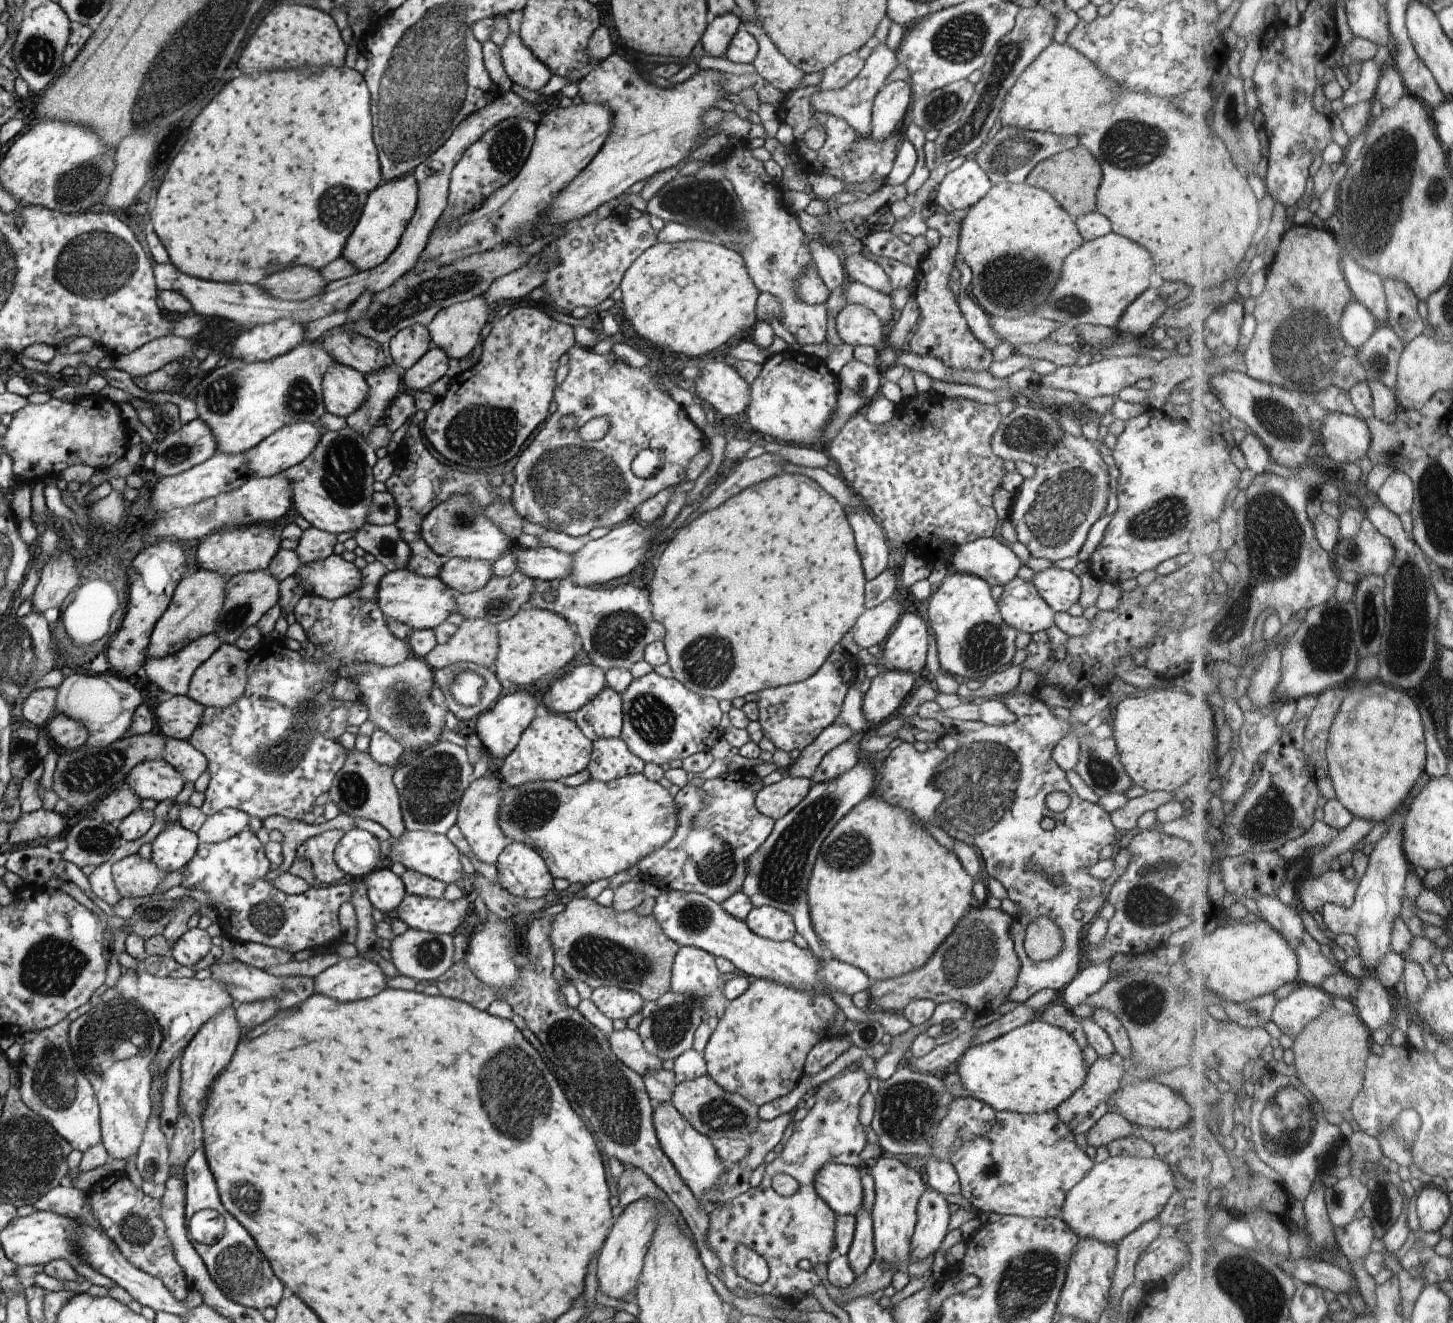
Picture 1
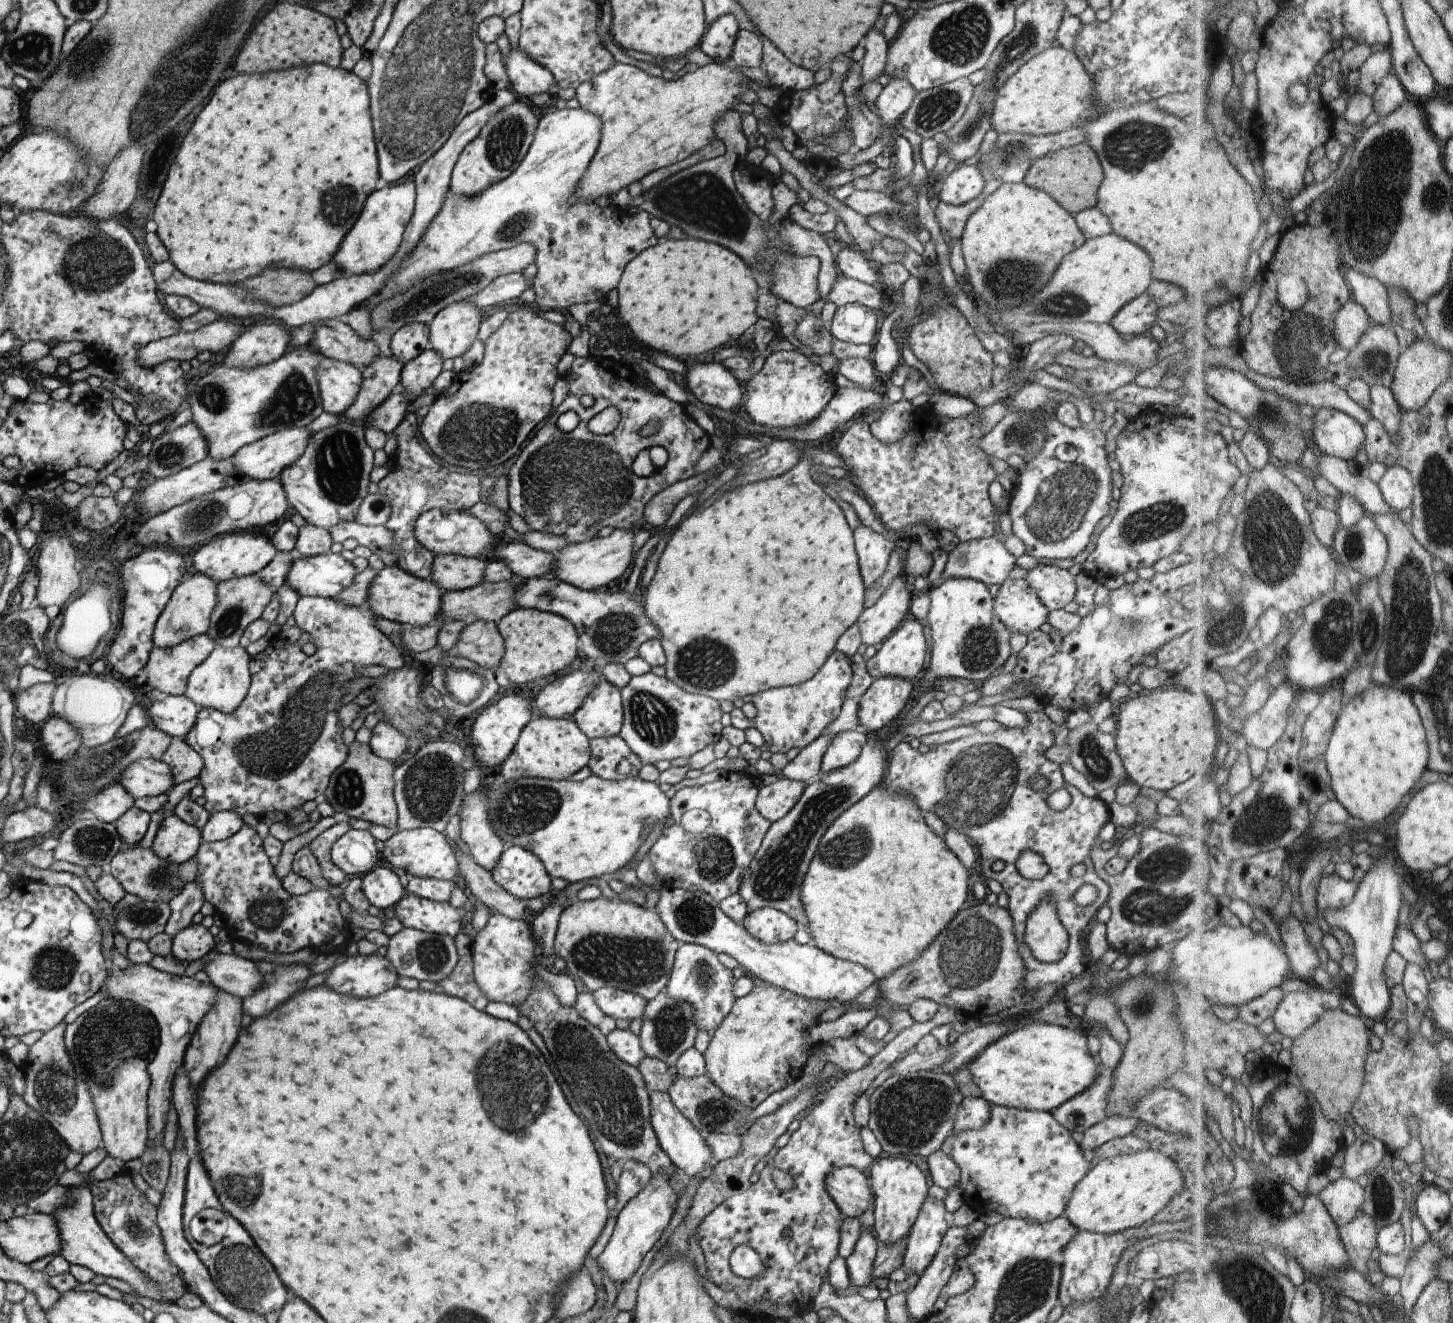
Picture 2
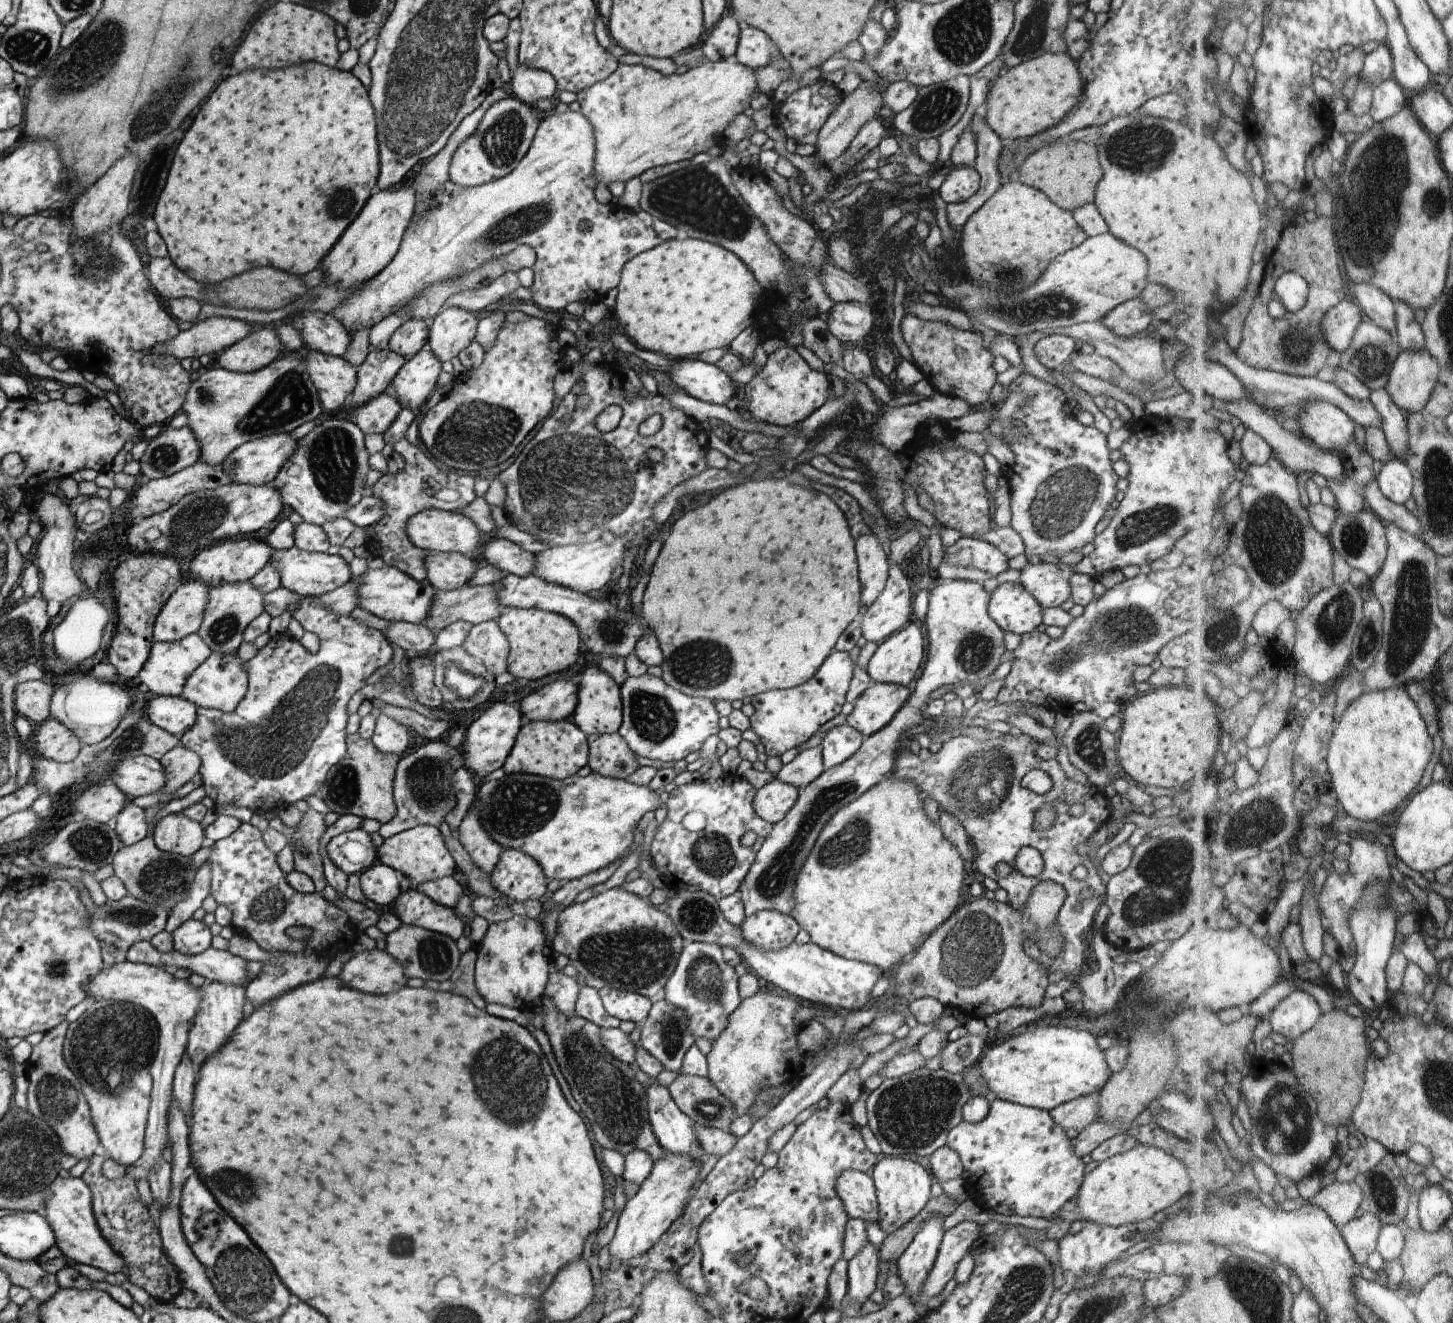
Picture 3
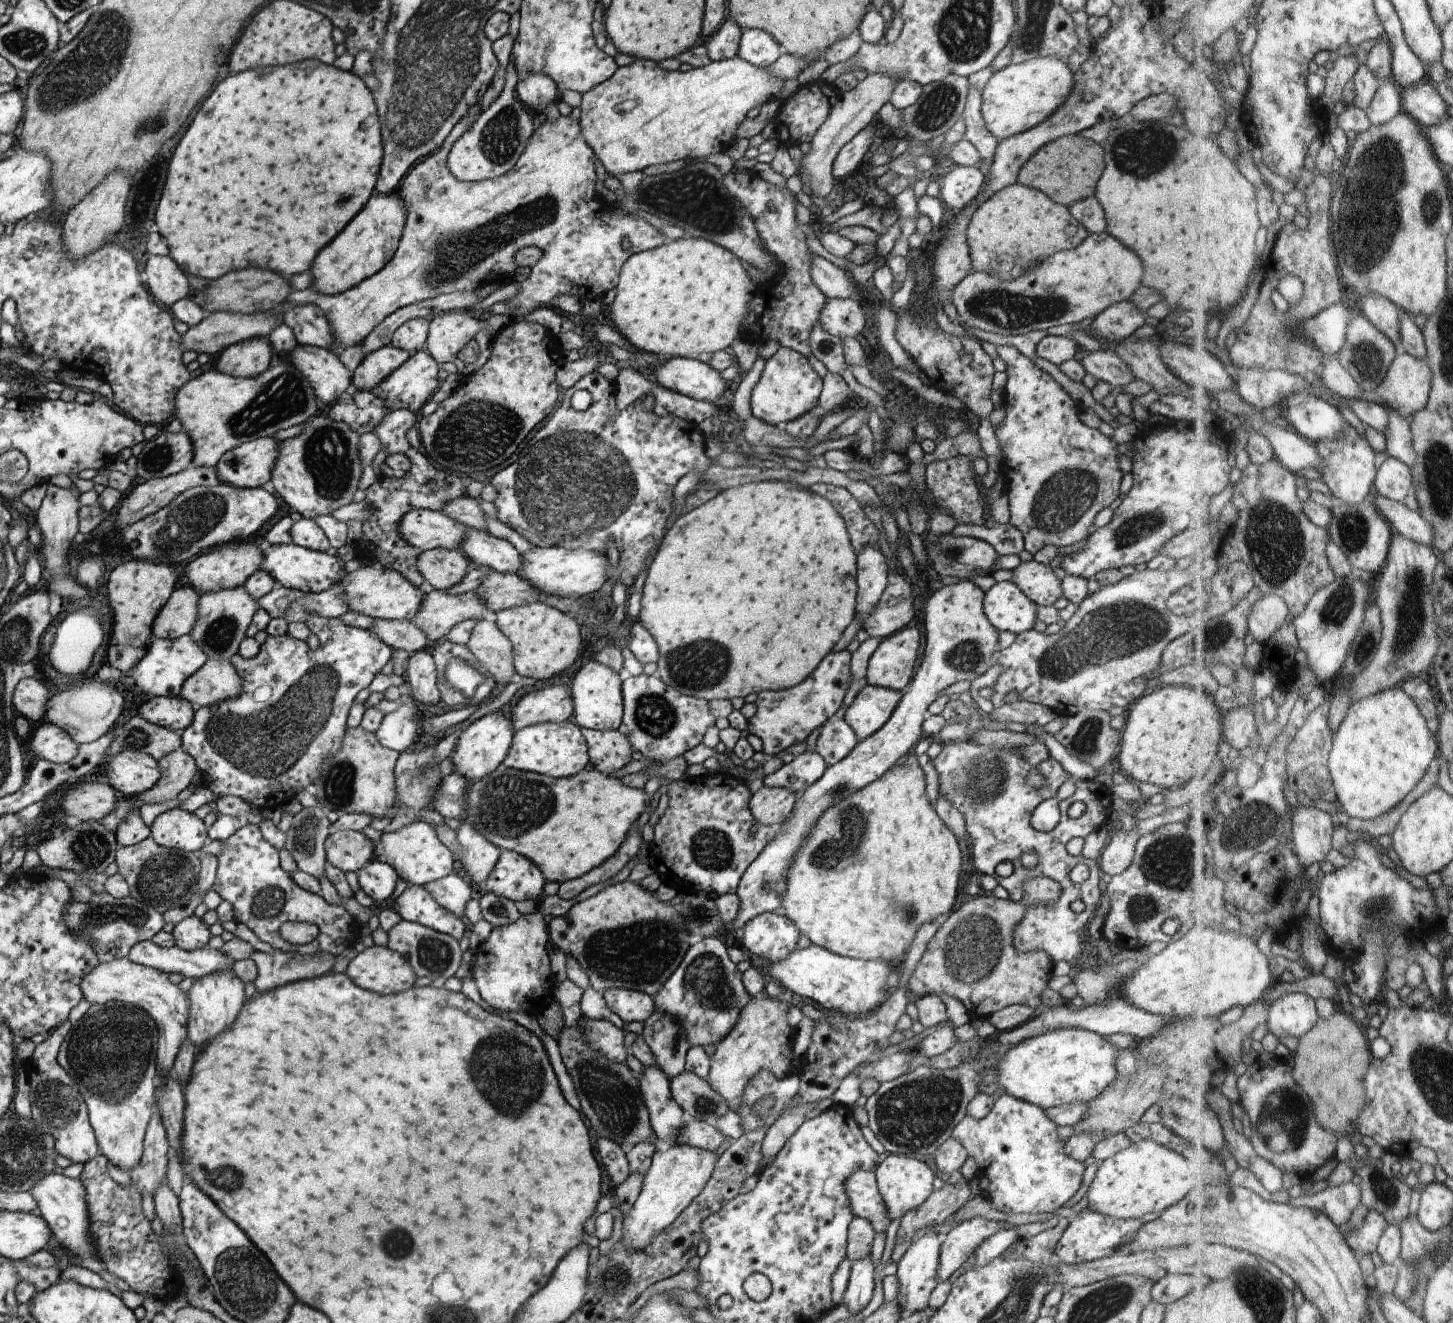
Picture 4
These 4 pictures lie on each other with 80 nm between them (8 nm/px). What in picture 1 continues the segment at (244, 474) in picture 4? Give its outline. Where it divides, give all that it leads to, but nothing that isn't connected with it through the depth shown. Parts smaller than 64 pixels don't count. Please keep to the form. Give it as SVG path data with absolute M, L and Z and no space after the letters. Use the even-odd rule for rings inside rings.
M298 422L292 426L286 426L273 433L271 437L264 438L264 441L261 441L258 446L245 451L243 454L247 455L252 474L255 477L277 476L300 465L300 462L306 461L315 452L316 446L320 444L326 434L326 429L317 423L319 422Z

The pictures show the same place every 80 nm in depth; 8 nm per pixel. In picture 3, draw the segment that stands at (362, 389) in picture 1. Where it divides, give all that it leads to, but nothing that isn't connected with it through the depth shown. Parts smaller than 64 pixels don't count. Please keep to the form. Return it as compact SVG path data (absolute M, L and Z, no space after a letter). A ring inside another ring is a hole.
M304 350L302 358L319 391L325 415L336 415L348 405L358 382L358 368L347 359L315 350Z

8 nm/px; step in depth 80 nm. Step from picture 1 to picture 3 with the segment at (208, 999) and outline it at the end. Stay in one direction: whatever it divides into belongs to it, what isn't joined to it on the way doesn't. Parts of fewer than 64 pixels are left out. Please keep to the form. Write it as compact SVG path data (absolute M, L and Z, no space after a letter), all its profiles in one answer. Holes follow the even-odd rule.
M128 960L119 964L108 965L96 978L86 984L87 996L95 1001L113 1001L118 1003L134 1003L143 1006L155 1019L159 1028L160 1047L155 1054L155 1062L151 1066L151 1075L154 1078L154 1089L151 1092L151 1116L147 1118L146 1148L143 1156L134 1165L126 1167L128 1176L132 1176L138 1183L146 1179L164 1160L164 1148L168 1142L169 1130L166 1122L169 1121L172 1102L172 1080L175 1080L176 1070L187 1052L189 1034L193 1022L202 1006L203 992L188 984L186 980L179 980L174 975L157 966L144 963L133 963Z

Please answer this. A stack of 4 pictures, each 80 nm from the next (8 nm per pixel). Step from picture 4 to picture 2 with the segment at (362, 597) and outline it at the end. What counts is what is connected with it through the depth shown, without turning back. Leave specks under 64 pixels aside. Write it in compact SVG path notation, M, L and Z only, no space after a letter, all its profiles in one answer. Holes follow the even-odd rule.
M397 566L385 567L372 578L368 588L368 600L365 604L376 617L387 618L392 622L408 623L414 626L435 624L445 591L429 580L421 580L407 574Z

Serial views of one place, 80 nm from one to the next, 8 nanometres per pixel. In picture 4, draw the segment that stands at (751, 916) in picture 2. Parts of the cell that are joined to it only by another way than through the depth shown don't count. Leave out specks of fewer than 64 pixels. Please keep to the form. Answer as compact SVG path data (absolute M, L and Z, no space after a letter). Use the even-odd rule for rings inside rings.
M781 911L765 912L745 924L737 943L749 951L750 957L775 963L786 958L796 948L800 935L794 921Z

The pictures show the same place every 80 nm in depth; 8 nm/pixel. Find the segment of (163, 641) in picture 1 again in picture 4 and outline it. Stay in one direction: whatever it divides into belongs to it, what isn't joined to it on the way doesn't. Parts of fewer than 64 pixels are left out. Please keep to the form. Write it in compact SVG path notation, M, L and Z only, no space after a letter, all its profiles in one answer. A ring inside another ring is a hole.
M190 585L172 592L154 619L154 638L177 639L190 635L198 620L200 598L199 591Z

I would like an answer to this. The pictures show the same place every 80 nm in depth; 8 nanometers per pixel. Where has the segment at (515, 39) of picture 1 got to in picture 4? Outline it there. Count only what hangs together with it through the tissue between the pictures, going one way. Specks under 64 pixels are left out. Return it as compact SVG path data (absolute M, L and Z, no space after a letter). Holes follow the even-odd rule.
M531 74L524 80L518 80L515 92L523 104L534 106L542 112L548 104L556 102L561 93L550 77L541 74Z

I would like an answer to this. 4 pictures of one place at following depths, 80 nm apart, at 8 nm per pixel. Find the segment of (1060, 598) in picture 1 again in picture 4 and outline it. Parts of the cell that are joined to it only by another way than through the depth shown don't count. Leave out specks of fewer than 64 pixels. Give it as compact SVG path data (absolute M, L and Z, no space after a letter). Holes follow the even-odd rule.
M1021 561L1012 569L1012 582L1037 606L1054 604L1063 596L1062 581L1053 571L1054 564L1044 565L1037 561Z

